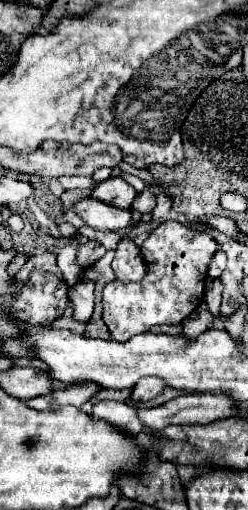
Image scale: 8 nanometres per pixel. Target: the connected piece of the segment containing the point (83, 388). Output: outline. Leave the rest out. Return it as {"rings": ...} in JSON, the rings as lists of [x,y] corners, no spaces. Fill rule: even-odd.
{"rings":[[[77,383],[71,385],[67,389],[57,389],[49,395],[43,397],[35,397],[35,399],[27,399],[25,403],[37,411],[53,411],[59,409],[63,405],[73,405],[73,407],[81,407],[85,401],[89,401],[91,395],[95,395],[101,387],[99,385],[91,385],[91,383]]]}

